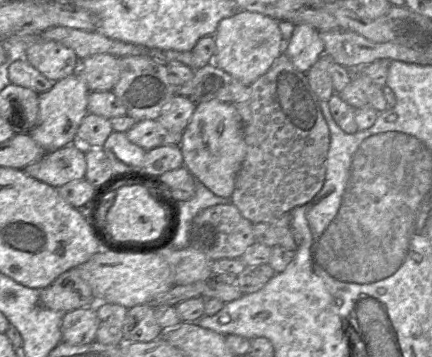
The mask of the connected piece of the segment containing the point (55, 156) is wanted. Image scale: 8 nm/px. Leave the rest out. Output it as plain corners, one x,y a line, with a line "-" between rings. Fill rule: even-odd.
78,142
47,152
23,170
29,176
54,188
85,178
86,148

